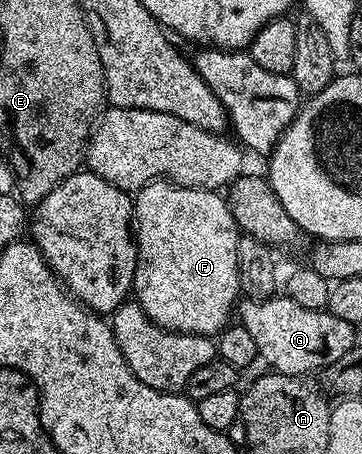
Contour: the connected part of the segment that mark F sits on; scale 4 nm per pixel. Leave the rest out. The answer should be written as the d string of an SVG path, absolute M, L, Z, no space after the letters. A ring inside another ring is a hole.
M155 180L134 193L133 235L137 266L133 300L154 324L170 332L214 337L227 328L240 299L237 242L241 233L230 203L219 196L222 195L218 191L209 188L186 188L184 184L173 184L170 180Z

